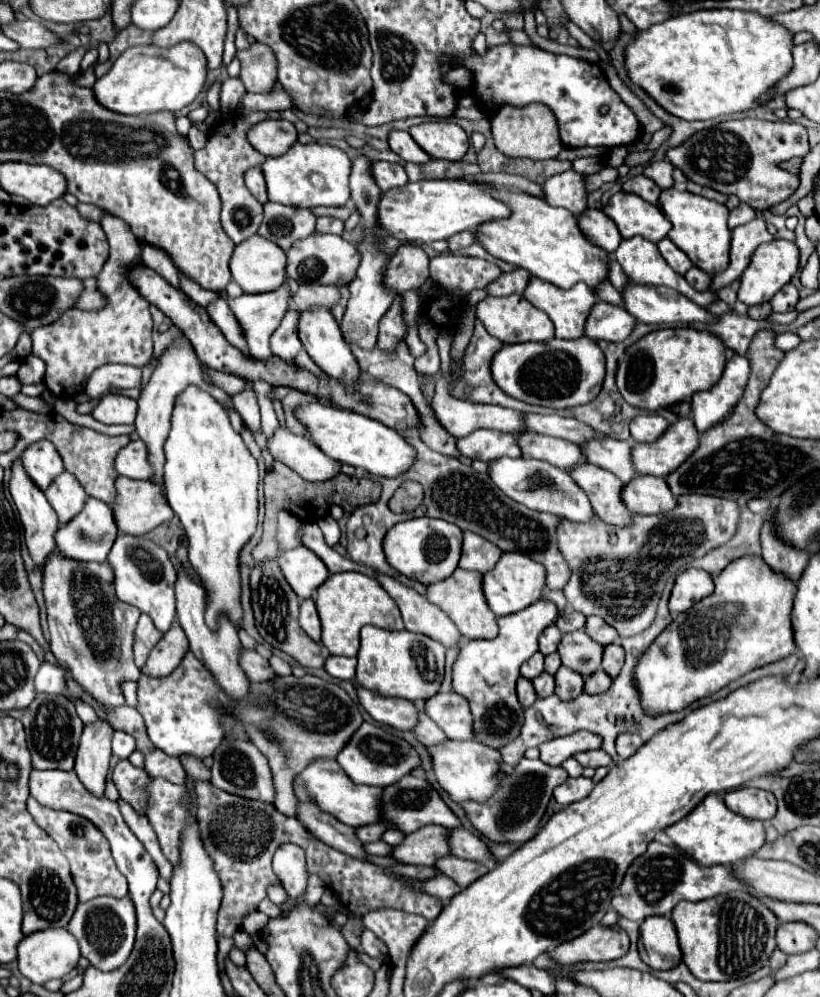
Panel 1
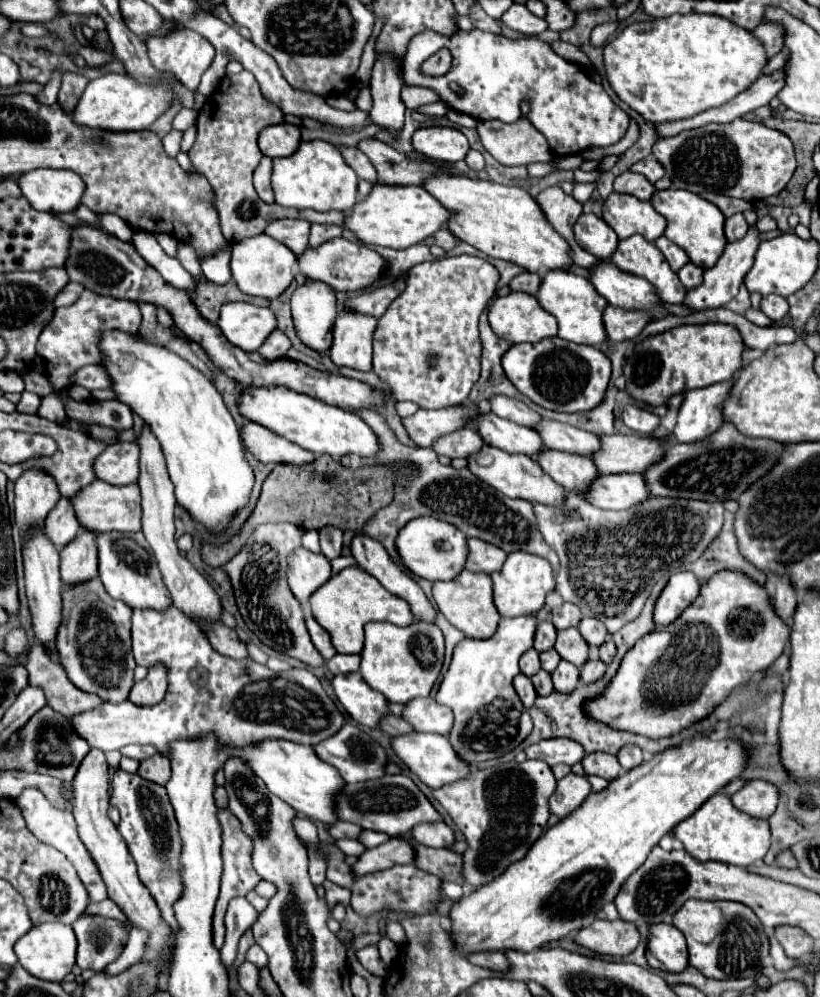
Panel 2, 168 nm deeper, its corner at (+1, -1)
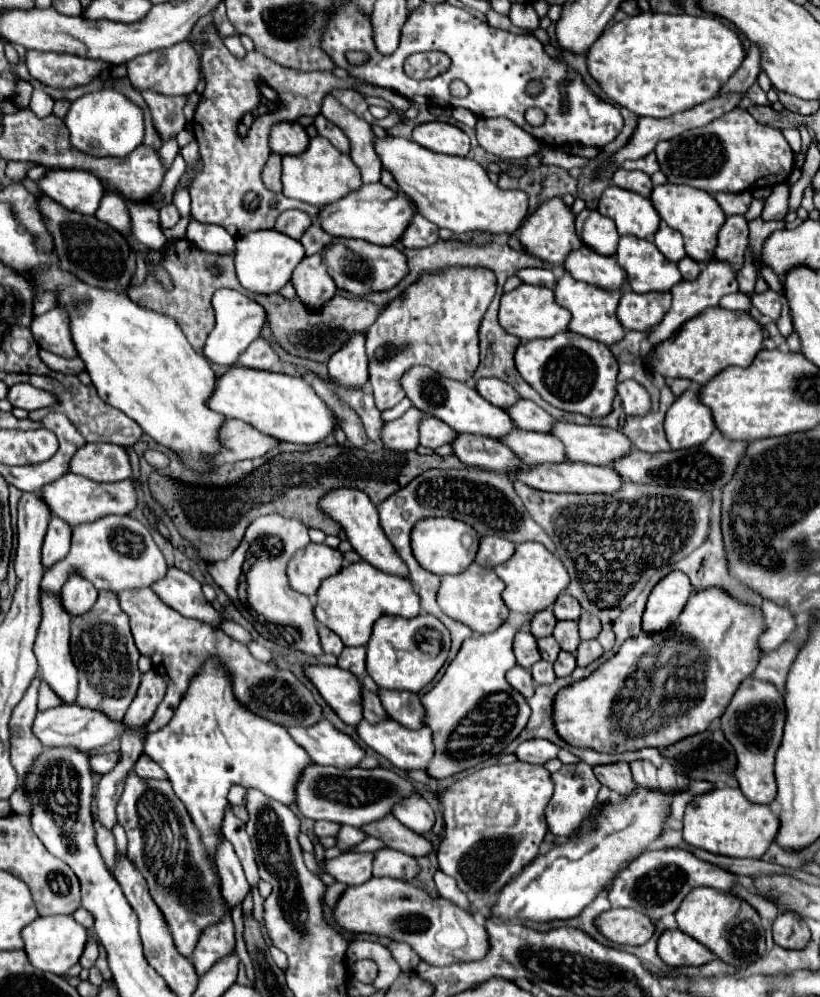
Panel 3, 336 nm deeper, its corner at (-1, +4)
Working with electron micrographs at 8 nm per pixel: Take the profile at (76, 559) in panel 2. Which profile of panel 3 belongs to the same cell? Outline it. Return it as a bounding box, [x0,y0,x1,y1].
[61,572,97,616]

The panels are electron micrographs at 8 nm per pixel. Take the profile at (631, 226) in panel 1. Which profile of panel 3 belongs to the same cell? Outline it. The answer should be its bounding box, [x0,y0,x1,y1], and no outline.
[599,186,659,238]

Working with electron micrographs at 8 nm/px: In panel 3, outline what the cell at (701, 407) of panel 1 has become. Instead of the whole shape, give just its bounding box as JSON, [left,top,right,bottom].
[665,390,713,450]

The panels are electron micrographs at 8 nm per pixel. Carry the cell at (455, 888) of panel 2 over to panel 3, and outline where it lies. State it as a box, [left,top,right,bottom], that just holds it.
[435,870,469,908]

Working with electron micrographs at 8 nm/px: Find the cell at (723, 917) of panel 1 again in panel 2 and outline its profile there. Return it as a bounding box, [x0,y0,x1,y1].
[673,901,769,979]

